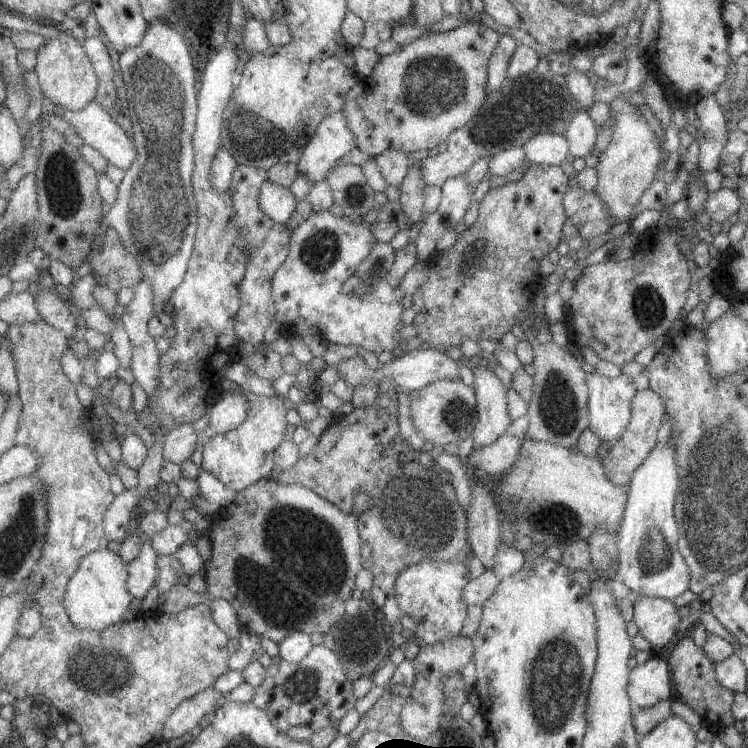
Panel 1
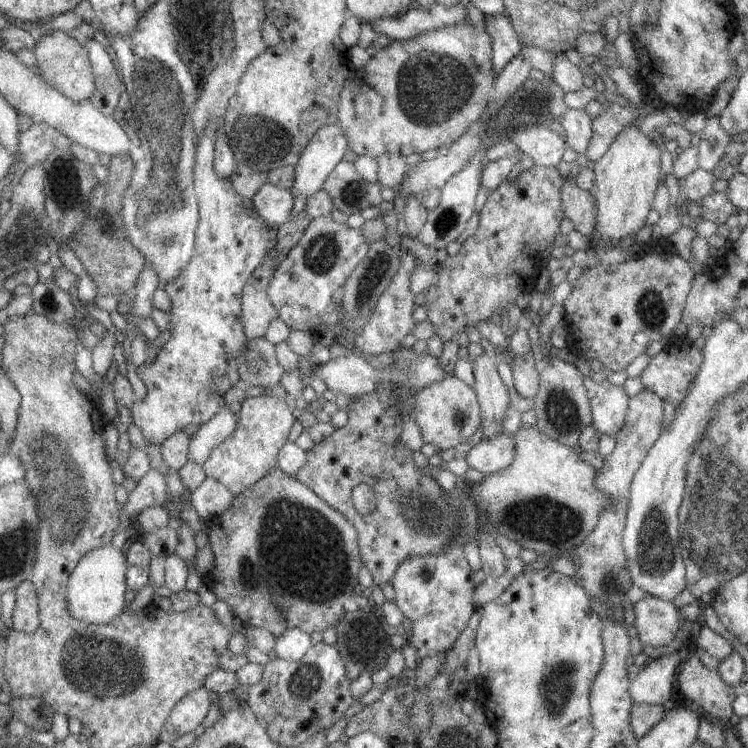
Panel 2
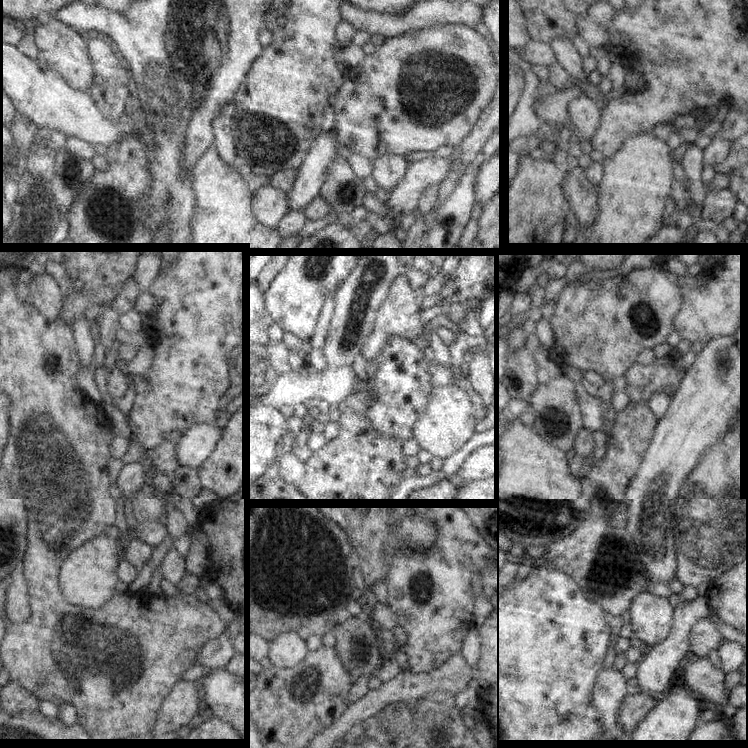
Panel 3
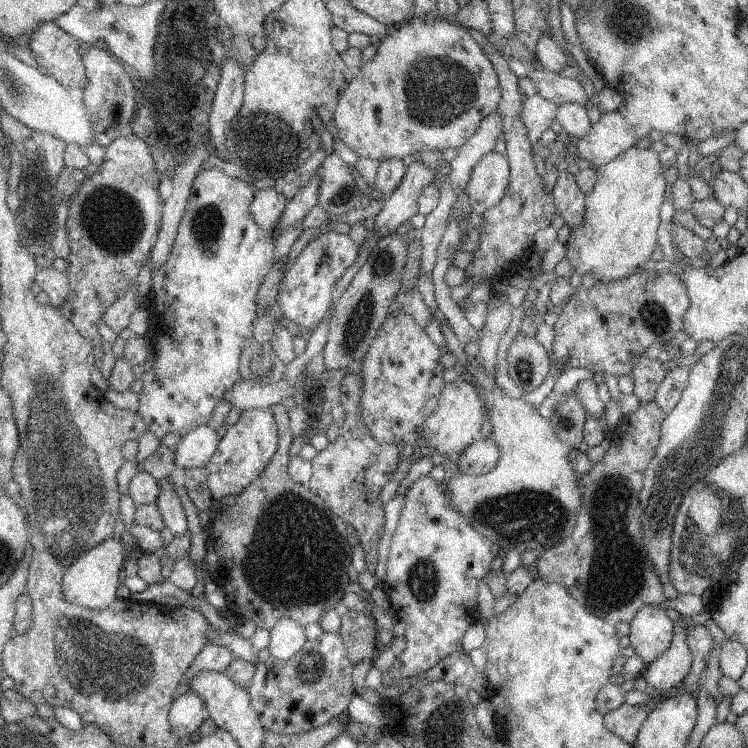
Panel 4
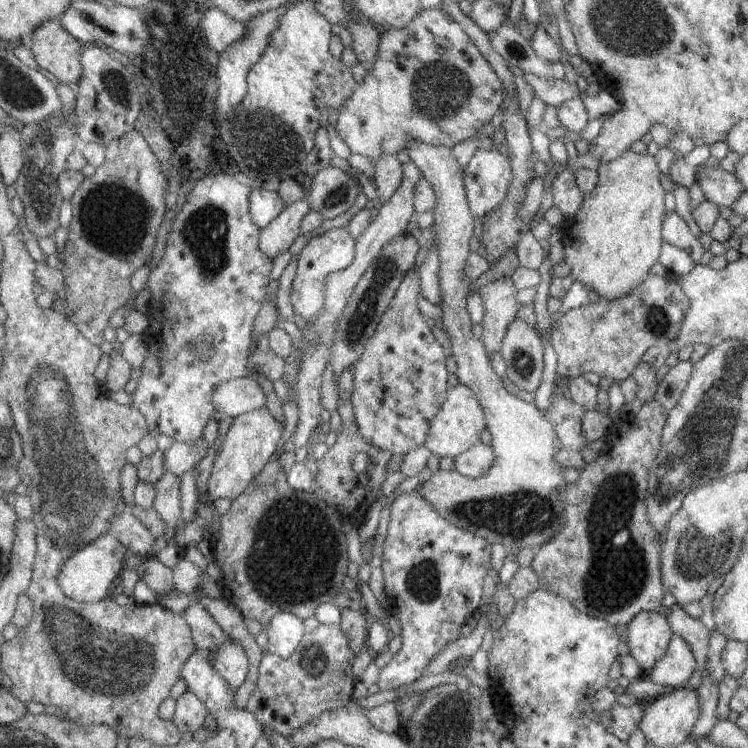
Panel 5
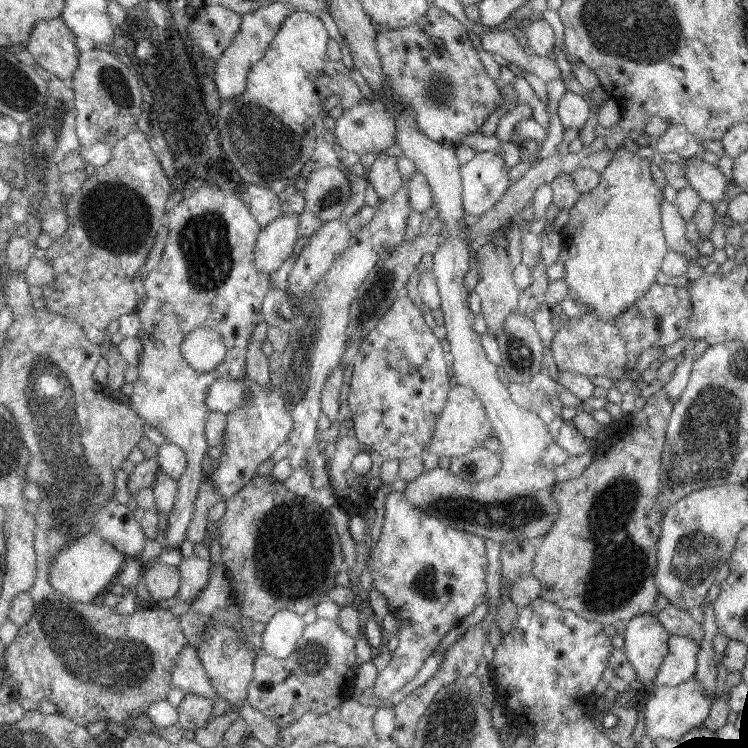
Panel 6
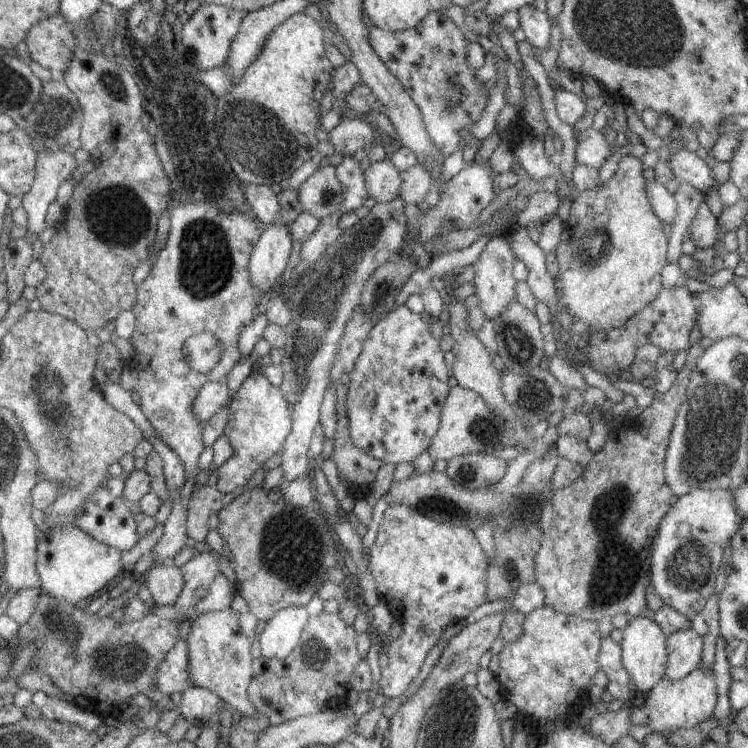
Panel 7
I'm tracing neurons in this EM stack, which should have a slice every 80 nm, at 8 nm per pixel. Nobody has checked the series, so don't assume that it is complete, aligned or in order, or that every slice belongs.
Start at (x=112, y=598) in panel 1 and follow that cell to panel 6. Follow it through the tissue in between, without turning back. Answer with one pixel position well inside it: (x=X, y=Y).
(x=90, y=565)

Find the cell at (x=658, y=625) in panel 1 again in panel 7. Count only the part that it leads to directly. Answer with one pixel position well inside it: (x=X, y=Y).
(x=644, y=645)

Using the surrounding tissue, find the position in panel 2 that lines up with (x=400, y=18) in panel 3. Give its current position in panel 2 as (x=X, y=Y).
(x=400, y=20)

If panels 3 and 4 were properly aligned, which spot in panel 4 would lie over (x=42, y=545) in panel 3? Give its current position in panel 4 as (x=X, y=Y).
(x=48, y=554)

